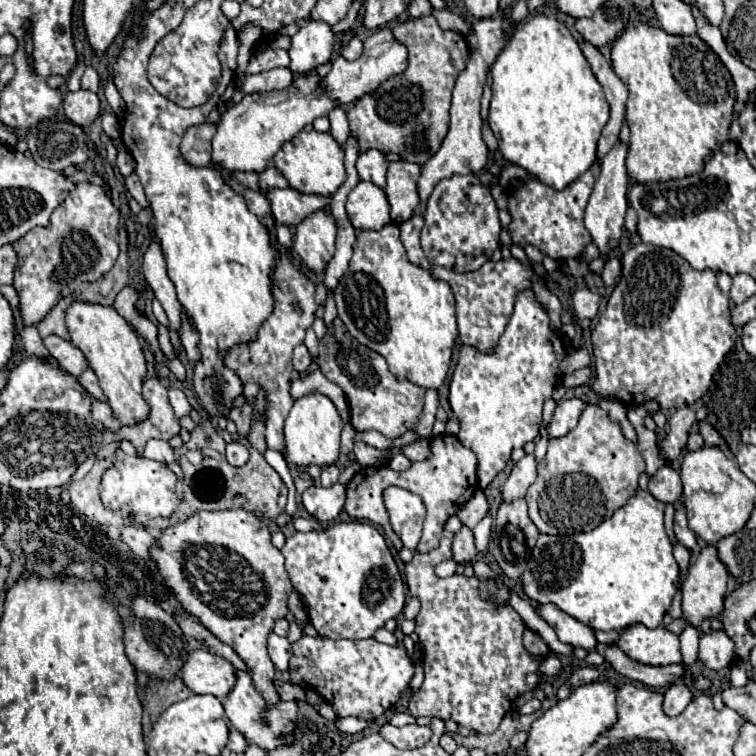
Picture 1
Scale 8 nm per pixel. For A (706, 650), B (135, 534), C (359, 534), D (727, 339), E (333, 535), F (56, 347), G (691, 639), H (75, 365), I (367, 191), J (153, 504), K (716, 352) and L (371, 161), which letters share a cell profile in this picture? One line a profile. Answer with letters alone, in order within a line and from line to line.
A
B
C E
D K
F H
G
I
J
L

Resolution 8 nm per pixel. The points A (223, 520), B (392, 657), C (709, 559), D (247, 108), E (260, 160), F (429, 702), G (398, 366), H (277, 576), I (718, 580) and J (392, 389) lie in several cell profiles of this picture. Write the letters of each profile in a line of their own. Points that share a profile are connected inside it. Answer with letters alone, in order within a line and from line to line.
A H
B
C I
D E
F
G
J

